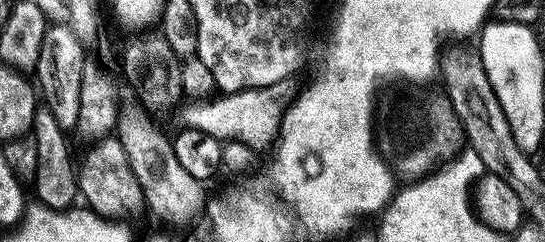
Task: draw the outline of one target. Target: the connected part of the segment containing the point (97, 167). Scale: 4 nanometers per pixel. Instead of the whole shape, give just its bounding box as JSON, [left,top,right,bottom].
[78,136,145,222]

